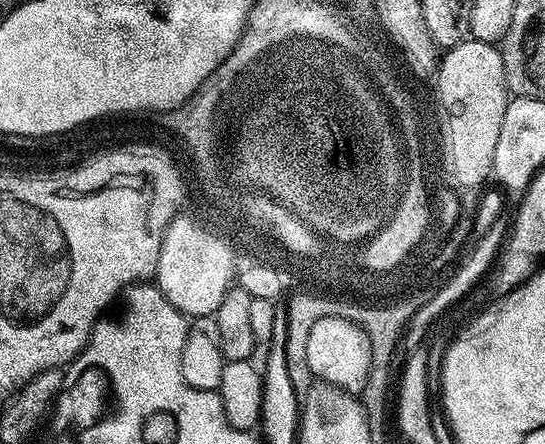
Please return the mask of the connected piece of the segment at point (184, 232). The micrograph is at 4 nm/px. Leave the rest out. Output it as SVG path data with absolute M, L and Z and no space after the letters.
M184 216L173 217L172 222L168 224L168 230L164 232L164 242L154 281L166 295L166 299L170 299L174 307L178 307L178 311L182 311L192 319L210 317L218 311L218 307L227 294L224 286L228 282L229 274L232 273L231 257L228 256L228 250L224 245L212 238L210 231L199 220L191 221L190 218Z

